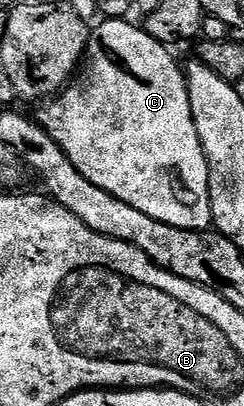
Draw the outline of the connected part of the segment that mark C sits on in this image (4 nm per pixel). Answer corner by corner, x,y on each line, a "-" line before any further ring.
105,18
102,24
95,28
95,38
90,39
87,49
87,63
80,73
76,82
70,83
60,94
52,97
44,105
41,113
36,113
37,123
59,142
63,154
71,158
75,170
87,178
87,182
95,182
99,190
107,190
119,202
127,202
127,206
135,206
135,210
143,210
150,218
155,218
159,222
167,222
167,226
176,228
186,228
196,232
208,229
213,224
213,211
211,210
211,194
209,193
209,163
203,154
203,146
199,142
199,134
195,130
195,118
191,114
191,98
189,97
189,82
185,78
182,65
177,65
177,60
172,56
170,49
166,45
155,42
151,34
147,34
144,27
128,24
130,21
125,18

